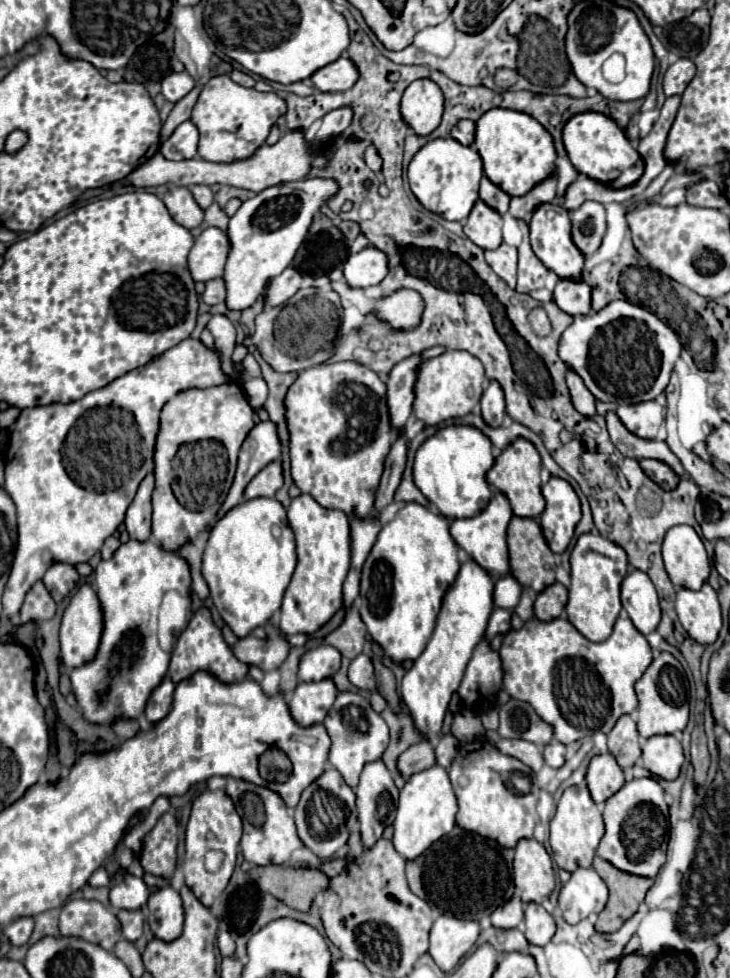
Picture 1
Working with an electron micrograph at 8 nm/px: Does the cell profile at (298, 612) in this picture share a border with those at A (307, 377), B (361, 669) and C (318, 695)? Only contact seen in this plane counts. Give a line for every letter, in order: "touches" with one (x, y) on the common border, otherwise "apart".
A: touches (324, 506)
B: apart
C: apart

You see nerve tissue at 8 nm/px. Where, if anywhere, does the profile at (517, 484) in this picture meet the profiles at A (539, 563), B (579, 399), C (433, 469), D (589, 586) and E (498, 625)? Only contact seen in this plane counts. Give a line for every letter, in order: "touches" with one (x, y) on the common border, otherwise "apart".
A: touches (525, 517)
B: apart
C: touches (485, 477)
D: apart
E: apart

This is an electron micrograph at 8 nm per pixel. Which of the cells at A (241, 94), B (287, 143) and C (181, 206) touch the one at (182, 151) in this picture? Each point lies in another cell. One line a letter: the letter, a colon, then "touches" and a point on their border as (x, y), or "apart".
A: touches (198, 135)
B: touches (175, 160)
C: apart

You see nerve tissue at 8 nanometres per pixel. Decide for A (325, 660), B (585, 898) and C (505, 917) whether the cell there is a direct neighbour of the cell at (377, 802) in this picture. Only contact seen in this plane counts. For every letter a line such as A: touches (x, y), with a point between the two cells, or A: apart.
A: apart
B: apart
C: apart

